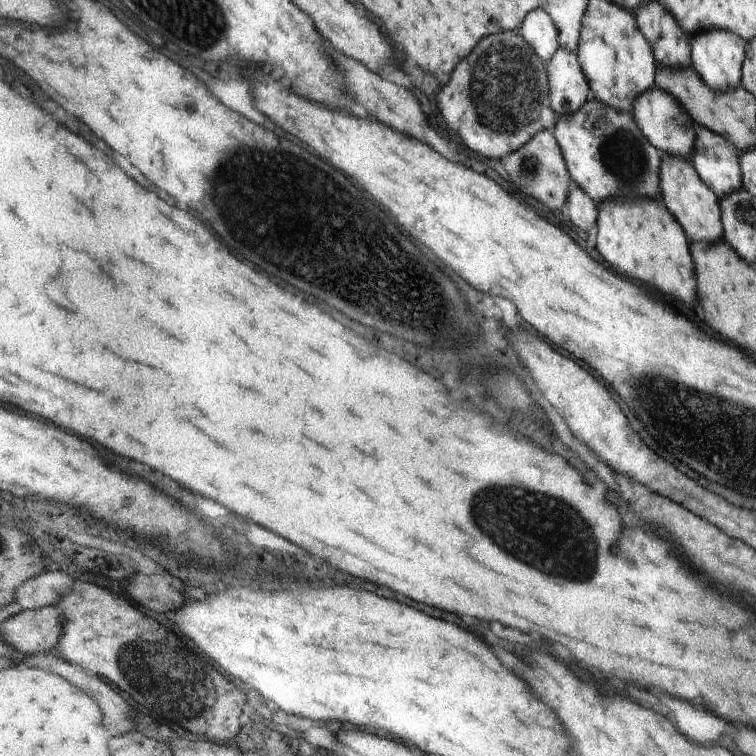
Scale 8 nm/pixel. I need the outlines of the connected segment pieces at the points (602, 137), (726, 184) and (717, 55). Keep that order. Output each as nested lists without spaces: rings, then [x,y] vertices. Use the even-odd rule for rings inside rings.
[[[590,97],[578,111],[560,116],[553,130],[569,165],[572,182],[586,191],[596,205],[606,199],[656,199],[660,195],[659,166],[663,154],[650,144],[632,114],[623,113]]]
[[[699,127],[698,152],[689,156],[701,179],[719,197],[725,197],[744,187],[744,176],[734,147],[725,137],[706,127]]]
[[[726,30],[704,31],[696,36],[691,36],[691,40],[693,40],[694,69],[701,79],[715,91],[737,87],[737,84],[741,82],[741,68],[747,55],[744,40],[740,36],[736,36],[734,32],[726,32]]]

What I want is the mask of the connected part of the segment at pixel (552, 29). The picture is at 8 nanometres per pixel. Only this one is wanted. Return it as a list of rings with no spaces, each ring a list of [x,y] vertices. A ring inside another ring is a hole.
[[[545,7],[537,8],[526,16],[526,24],[522,24],[520,33],[544,64],[552,59],[560,48],[560,33]]]

